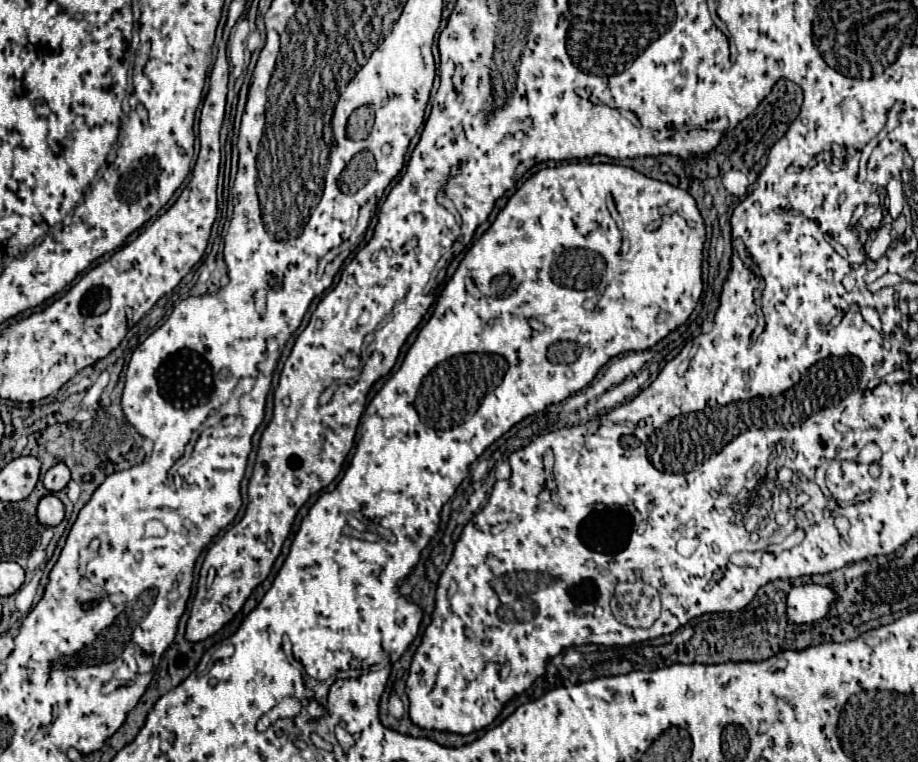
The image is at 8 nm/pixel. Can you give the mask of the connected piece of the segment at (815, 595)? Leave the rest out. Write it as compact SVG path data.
M822 585L792 587L786 601L786 615L794 623L812 623L828 613L830 603L834 599L836 593L830 587L822 587Z

